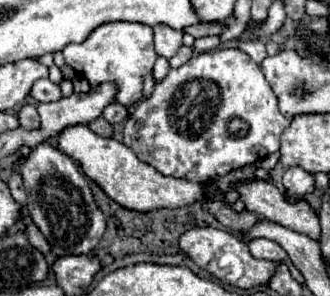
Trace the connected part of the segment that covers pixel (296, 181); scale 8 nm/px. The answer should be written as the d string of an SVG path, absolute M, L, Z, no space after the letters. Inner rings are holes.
M298 167L286 169L282 183L290 197L304 197L306 193L310 193L314 189L314 177Z

